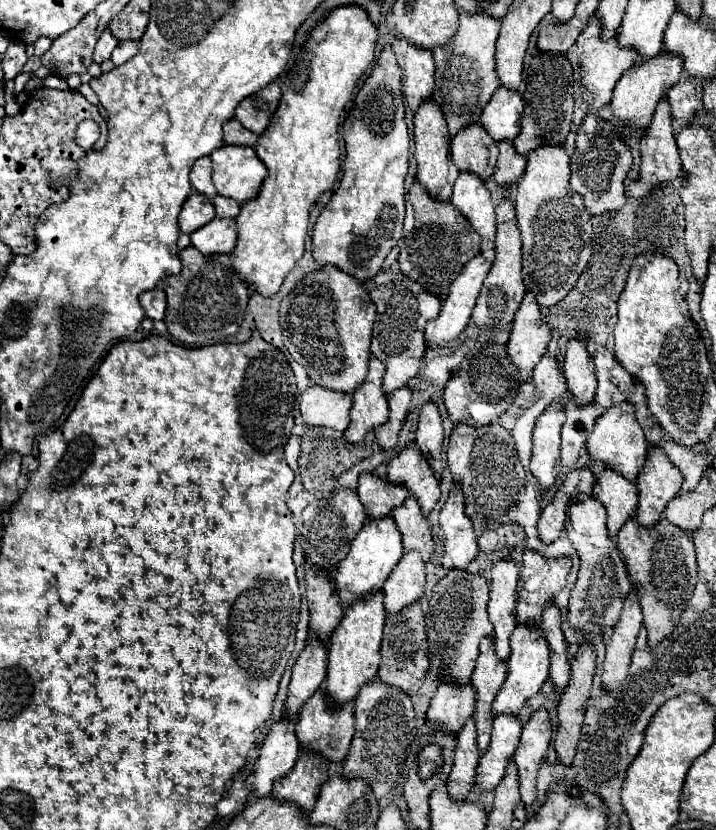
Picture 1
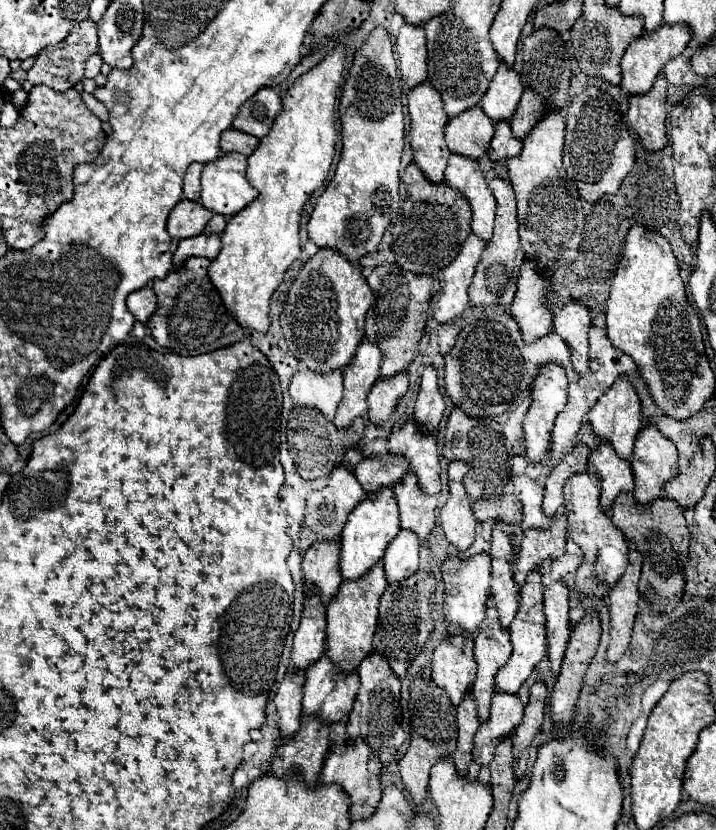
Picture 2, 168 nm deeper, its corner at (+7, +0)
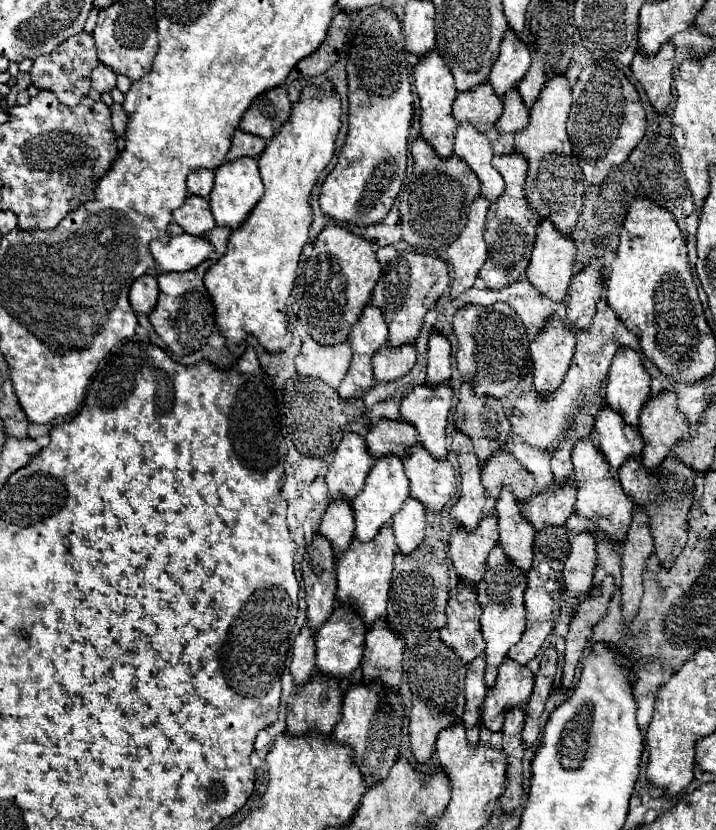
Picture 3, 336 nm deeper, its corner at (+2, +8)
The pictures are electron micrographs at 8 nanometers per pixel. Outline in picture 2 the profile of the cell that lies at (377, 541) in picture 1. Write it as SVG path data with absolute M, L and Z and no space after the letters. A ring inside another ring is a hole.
M393 486L367 494L367 498L353 508L353 512L347 518L347 524L341 532L341 560L339 560L341 576L345 580L361 578L377 560L383 558L385 548L397 536L399 530L401 530L399 508L395 506Z

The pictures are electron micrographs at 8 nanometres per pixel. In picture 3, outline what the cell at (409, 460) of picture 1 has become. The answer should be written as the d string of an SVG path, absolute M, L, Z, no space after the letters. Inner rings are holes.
M438 384L438 386L416 386L412 388L400 404L400 420L412 424L418 430L420 442L424 448L434 456L436 460L444 460L448 450L446 450L446 418L452 406L452 390L448 384Z

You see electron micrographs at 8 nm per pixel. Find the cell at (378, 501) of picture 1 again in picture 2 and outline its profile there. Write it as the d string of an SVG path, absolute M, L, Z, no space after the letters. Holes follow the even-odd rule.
M365 456L355 466L355 476L363 484L365 492L373 492L385 486L393 486L401 480L401 476L409 470L405 456Z

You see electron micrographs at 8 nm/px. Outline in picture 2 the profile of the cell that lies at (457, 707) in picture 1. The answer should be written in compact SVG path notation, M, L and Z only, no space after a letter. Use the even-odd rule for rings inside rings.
M451 636L451 640L443 640L433 650L431 678L449 694L451 702L459 706L459 700L465 696L475 680L473 638Z

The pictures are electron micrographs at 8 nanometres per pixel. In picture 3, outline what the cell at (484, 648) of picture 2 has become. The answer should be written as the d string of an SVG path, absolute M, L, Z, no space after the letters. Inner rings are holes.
M496 546L490 556L488 556L488 566L486 566L486 574L482 576L480 584L478 584L478 602L482 606L482 616L480 616L480 626L482 626L482 636L486 642L486 688L494 688L496 684L496 676L498 676L498 668L500 664L506 660L508 650L520 640L522 632L524 632L524 600L520 598L526 590L526 576L524 572L520 572L520 568L516 568L500 550L500 546Z

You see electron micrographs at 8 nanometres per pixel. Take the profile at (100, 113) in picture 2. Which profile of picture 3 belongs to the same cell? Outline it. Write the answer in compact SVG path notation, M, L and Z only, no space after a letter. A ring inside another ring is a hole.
M114 102L110 106L110 112L112 112L112 126L114 126L114 132L124 136L124 128L126 128L126 112L122 110L122 104Z

